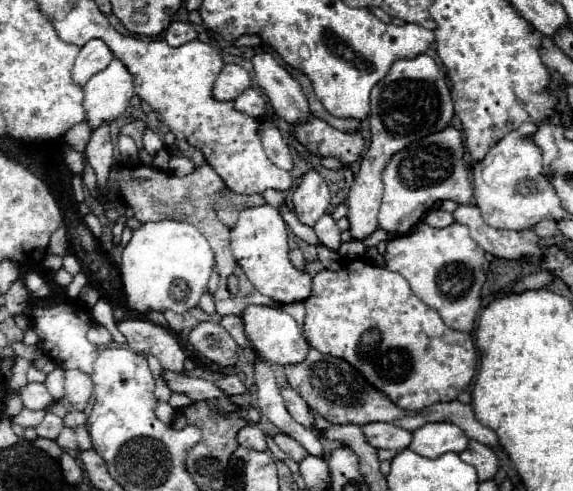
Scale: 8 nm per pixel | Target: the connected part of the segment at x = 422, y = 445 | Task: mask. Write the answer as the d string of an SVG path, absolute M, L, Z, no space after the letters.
M437 422L437 424L425 424L423 428L415 430L409 450L425 458L437 458L447 452L455 452L455 454L463 452L463 448L467 448L467 442L469 438L459 426Z

